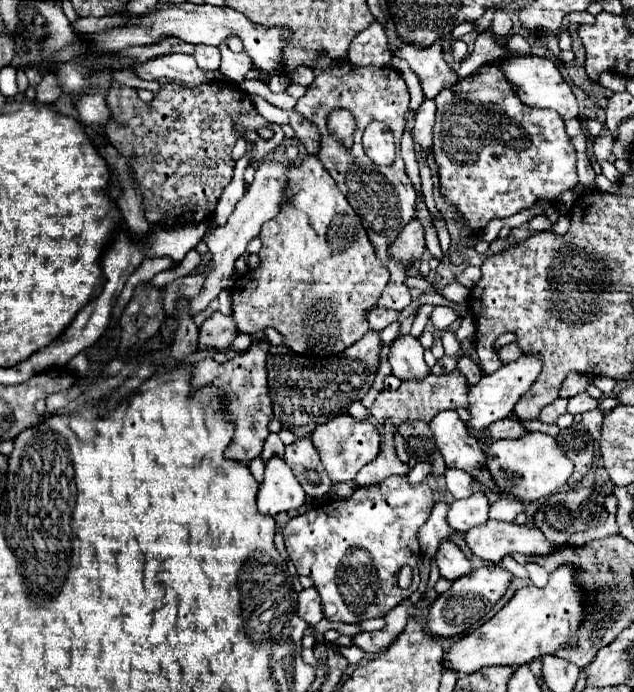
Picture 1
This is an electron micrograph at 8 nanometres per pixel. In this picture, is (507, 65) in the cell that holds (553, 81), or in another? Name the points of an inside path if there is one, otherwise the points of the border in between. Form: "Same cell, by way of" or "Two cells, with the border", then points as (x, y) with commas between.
Same cell, by way of (541, 81)

